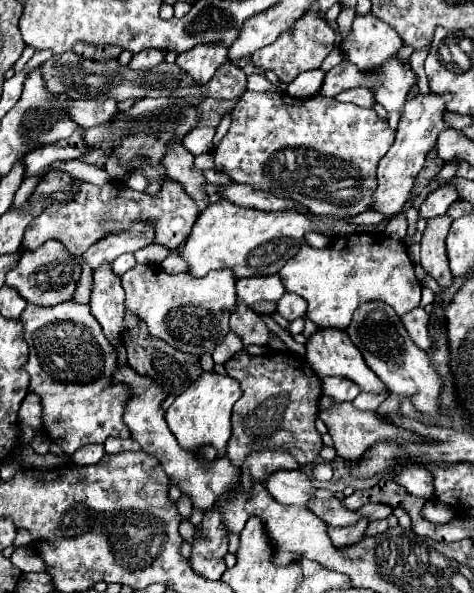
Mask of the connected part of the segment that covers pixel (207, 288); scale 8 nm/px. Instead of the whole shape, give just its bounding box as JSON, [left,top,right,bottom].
[121,266,237,356]

